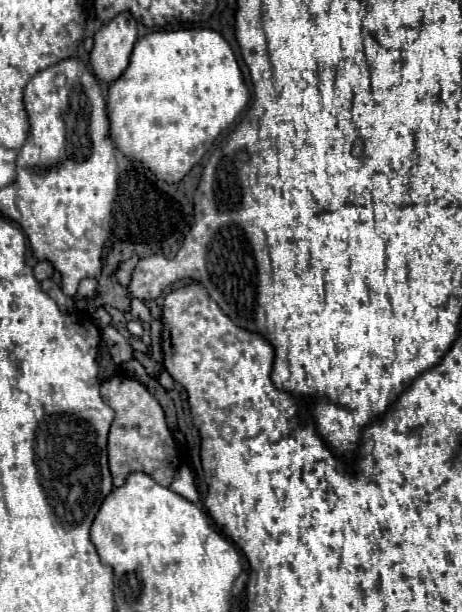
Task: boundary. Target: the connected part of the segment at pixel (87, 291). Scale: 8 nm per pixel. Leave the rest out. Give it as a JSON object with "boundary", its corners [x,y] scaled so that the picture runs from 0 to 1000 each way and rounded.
{"boundary":[[[180,454],[171,461],[167,487],[197,487],[197,484],[206,484],[206,471],[210,471],[210,458],[206,454]]]}

